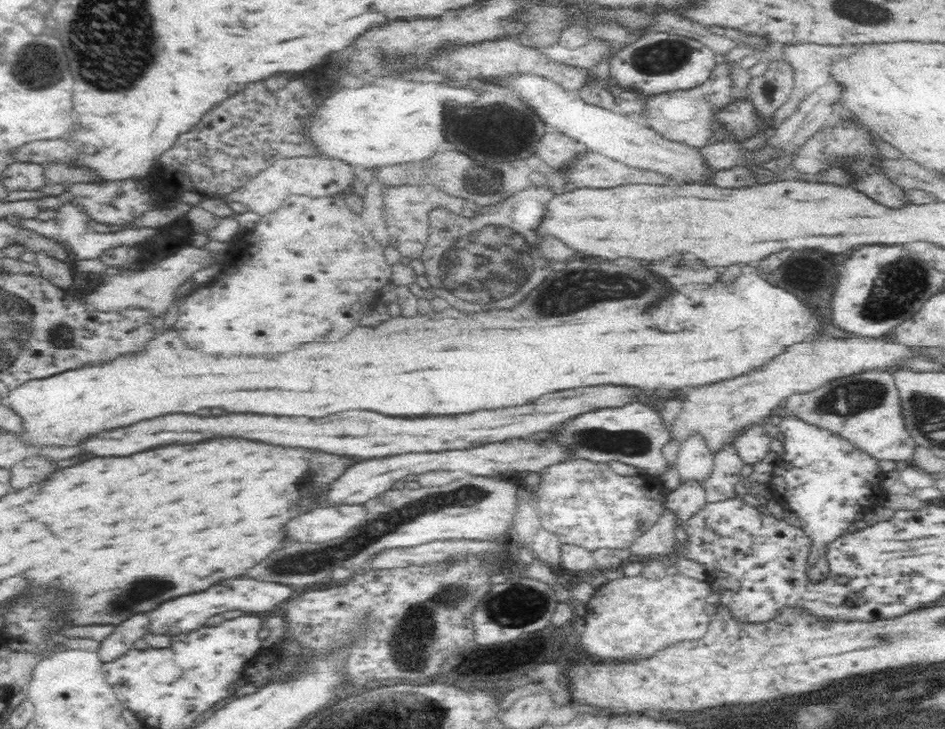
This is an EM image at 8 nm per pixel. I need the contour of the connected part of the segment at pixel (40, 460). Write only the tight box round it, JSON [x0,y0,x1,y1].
[10,454,56,490]

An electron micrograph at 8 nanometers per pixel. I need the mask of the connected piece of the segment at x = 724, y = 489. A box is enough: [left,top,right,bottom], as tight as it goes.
[700,432,745,502]

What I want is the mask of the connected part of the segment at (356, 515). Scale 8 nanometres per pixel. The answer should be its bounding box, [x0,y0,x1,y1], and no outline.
[288,504,368,543]

